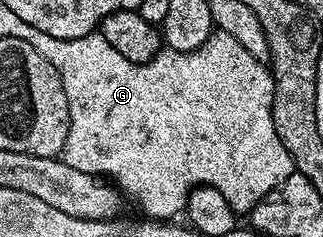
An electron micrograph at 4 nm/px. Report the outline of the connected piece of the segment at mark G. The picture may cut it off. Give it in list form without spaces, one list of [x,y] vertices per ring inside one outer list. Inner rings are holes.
[[[19,21],[18,35],[24,42],[36,46],[36,50],[40,50],[40,54],[44,54],[44,58],[48,58],[48,62],[52,62],[52,66],[56,66],[56,70],[64,82],[64,94],[68,98],[68,114],[70,115],[70,129],[64,149],[66,164],[72,166],[72,170],[84,170],[84,174],[109,178],[127,197],[135,196],[138,199],[139,206],[146,211],[143,213],[158,214],[154,212],[178,211],[181,213],[185,209],[190,192],[194,188],[206,185],[220,190],[236,213],[246,214],[250,209],[255,208],[265,196],[271,195],[279,184],[283,184],[294,173],[294,163],[288,150],[284,150],[284,142],[280,142],[280,138],[276,134],[276,126],[272,118],[275,82],[271,69],[244,50],[240,42],[232,38],[230,34],[219,30],[215,31],[208,38],[208,42],[204,42],[204,46],[191,52],[161,50],[147,64],[137,64],[124,58],[99,34],[91,34],[84,38],[72,38],[71,40],[52,38],[52,34],[44,34],[44,30],[36,30],[36,26],[28,26],[28,22]]]

